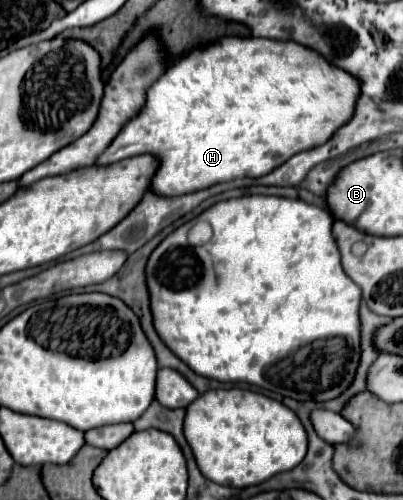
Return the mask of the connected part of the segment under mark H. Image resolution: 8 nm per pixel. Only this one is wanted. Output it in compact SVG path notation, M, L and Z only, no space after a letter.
M226 37L206 49L188 53L154 81L146 91L144 107L128 119L108 149L96 159L96 165L110 165L148 153L158 159L150 191L162 197L180 197L238 177L256 179L288 161L294 153L326 143L352 117L358 93L360 85L354 77L294 41Z

